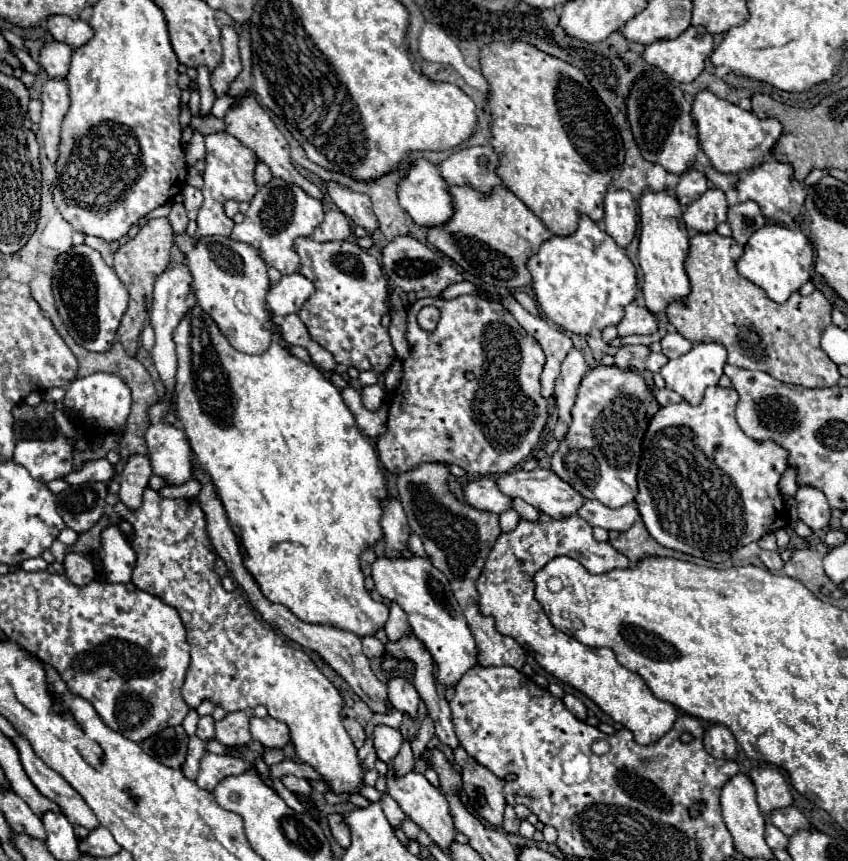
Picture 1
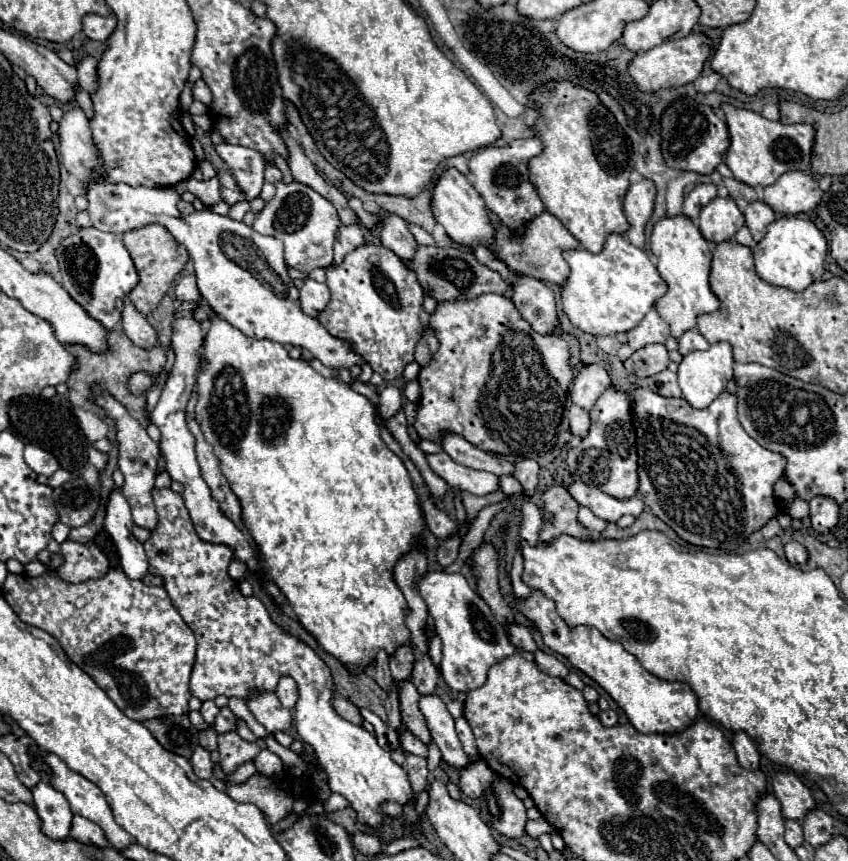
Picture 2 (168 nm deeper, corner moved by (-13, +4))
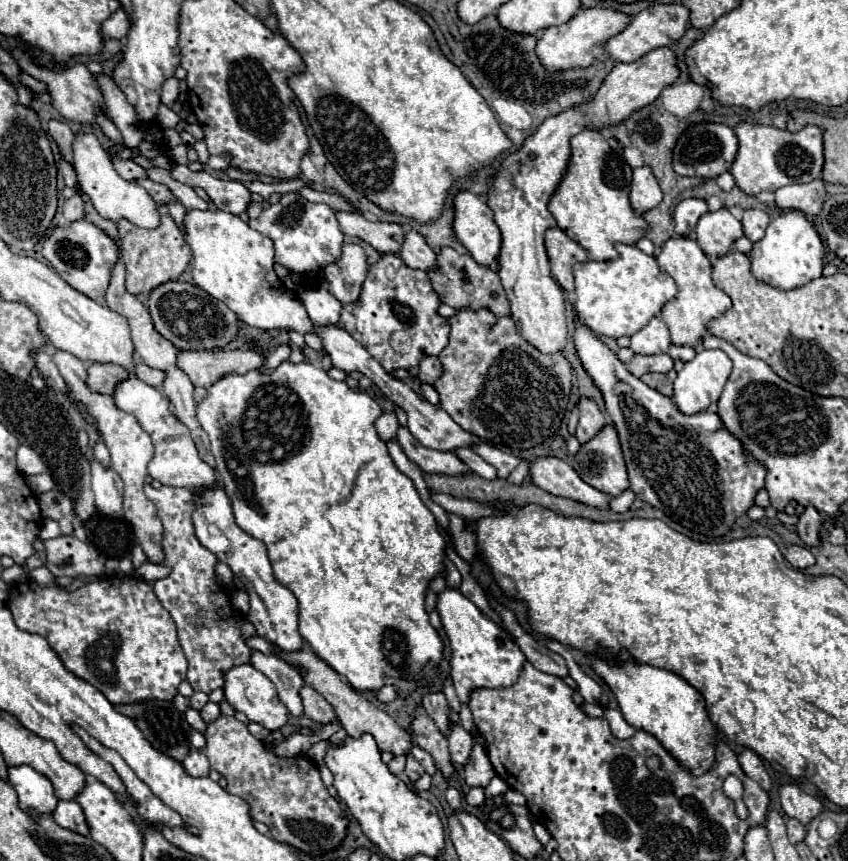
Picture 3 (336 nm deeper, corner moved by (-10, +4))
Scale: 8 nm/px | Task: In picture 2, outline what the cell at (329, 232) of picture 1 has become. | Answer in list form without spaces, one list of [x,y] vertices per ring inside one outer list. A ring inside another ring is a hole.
[[[359,224],[341,226],[337,232],[337,238],[335,238],[335,256],[333,256],[331,266],[339,266],[349,252],[353,252],[355,248],[359,248],[363,244],[365,244],[365,238],[363,238],[363,228]]]

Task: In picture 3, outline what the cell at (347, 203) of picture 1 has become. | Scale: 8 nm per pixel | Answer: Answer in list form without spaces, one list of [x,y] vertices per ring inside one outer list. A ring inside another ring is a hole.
[[[412,228],[404,232],[404,242],[400,246],[398,256],[402,258],[402,262],[406,262],[406,266],[418,268],[418,270],[430,270],[434,266],[434,262],[436,262],[434,250]]]

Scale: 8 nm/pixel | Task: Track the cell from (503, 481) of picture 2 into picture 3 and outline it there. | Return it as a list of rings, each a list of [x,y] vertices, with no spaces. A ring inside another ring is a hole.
[[[462,448],[462,450],[456,450],[456,456],[458,456],[464,464],[468,464],[476,474],[482,474],[482,478],[498,478],[496,468],[490,466],[488,462],[484,462],[476,452]]]

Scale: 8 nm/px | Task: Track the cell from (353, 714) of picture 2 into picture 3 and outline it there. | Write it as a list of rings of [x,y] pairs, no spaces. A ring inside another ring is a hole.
[[[304,686],[300,690],[302,696],[302,704],[304,704],[304,714],[314,720],[314,722],[334,722],[338,716],[334,714],[334,708],[330,706],[330,702],[326,702],[326,698],[322,698],[322,694],[318,694],[312,686]]]

